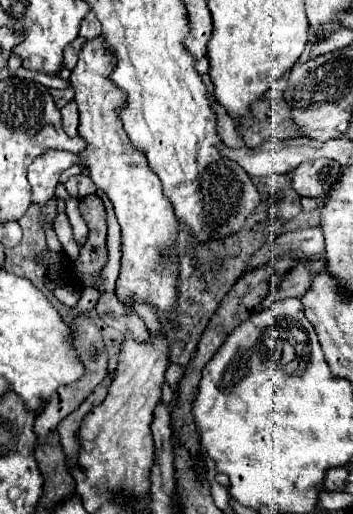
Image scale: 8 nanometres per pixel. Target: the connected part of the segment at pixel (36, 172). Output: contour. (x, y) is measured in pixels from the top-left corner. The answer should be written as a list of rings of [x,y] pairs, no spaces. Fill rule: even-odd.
[[[47,151],[45,155],[35,157],[35,161],[27,167],[31,201],[43,205],[49,199],[55,199],[55,187],[59,183],[61,173],[77,163],[81,163],[81,159],[67,151]]]

